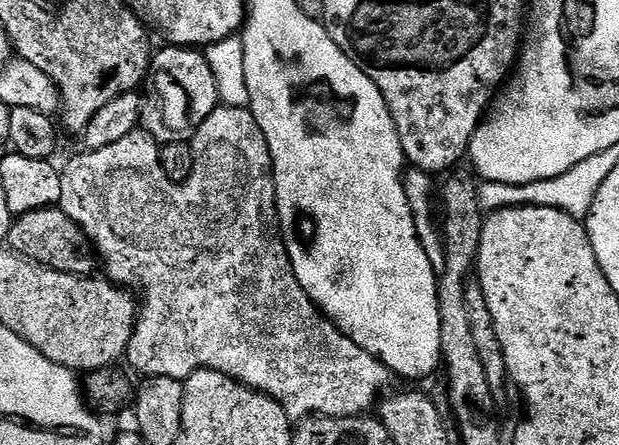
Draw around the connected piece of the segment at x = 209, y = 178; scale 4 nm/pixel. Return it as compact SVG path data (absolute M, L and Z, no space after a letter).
M221 104L218 108L215 108L213 114L209 116L201 124L197 131L195 131L194 138L190 141L194 156L193 170L191 170L190 178L184 182L175 182L169 180L160 167L159 153L157 148L143 148L143 144L157 144L157 141L153 139L151 135L142 130L135 131L135 152L107 152L104 148L102 150L85 150L83 154L79 154L73 157L65 166L62 165L61 176L61 198L59 199L58 207L63 209L65 214L69 214L69 218L73 218L73 222L77 222L83 230L86 232L86 236L91 240L91 243L95 245L96 253L105 258L105 266L107 268L106 275L110 277L114 283L119 287L126 288L134 293L137 293L141 297L141 307L139 310L139 320L135 323L135 333L133 338L129 342L127 347L127 355L125 357L126 363L131 363L137 371L140 372L140 377L146 378L148 376L168 376L169 378L177 378L184 381L188 376L192 376L197 370L202 368L208 368L209 370L217 370L221 374L225 374L229 378L239 380L245 386L255 389L256 392L263 392L266 396L272 396L275 401L283 406L283 409L287 411L287 415L291 417L292 421L299 422L304 418L310 417L312 414L318 414L320 416L362 416L372 411L371 407L376 404L377 401L384 395L383 387L386 386L390 380L393 380L393 373L390 368L386 368L380 360L373 354L369 354L365 350L361 350L361 346L357 346L357 342L353 342L349 339L337 327L332 320L327 319L326 316L320 312L319 308L305 293L304 287L301 286L297 280L292 268L292 260L289 258L287 244L283 240L283 229L280 226L280 218L277 212L276 204L276 184L275 176L272 174L272 156L269 154L268 142L265 141L265 134L261 131L261 126L257 125L257 120L253 116L249 108L237 108L229 107Z

